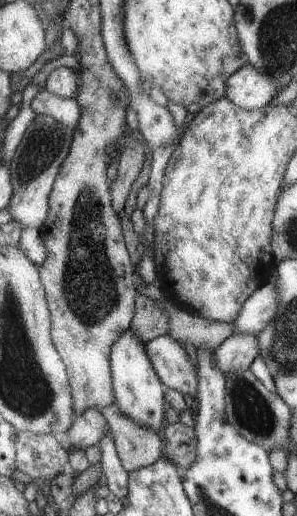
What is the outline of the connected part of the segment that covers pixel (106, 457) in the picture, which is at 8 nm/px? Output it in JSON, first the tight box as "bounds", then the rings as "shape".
{"bounds":[96,428,127,499],"shape":[[[108,428],[96,445],[101,452],[99,462],[102,465],[103,474],[106,478],[107,489],[119,499],[122,496],[127,496],[127,472],[122,468]]]}

